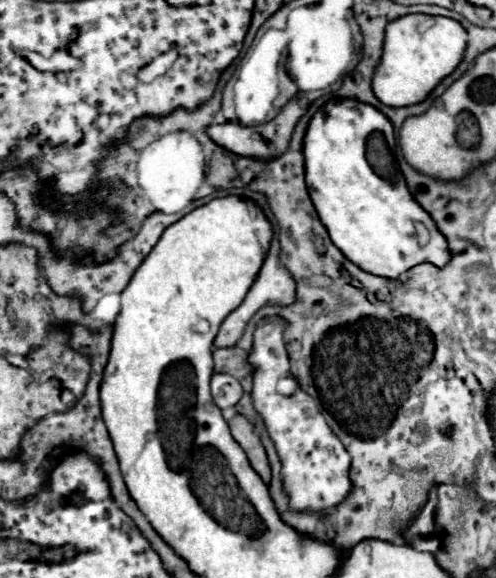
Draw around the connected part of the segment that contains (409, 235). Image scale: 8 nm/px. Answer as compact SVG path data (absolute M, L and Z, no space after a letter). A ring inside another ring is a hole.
M335 99L313 115L303 153L305 181L319 219L337 249L371 275L397 279L421 263L443 269L451 259L451 251L431 215L411 197L405 179L387 183L375 175L367 163L367 139L375 131L383 133L389 149L395 149L391 121L371 105L355 99ZM419 225L423 225L431 237L425 245L419 243Z

